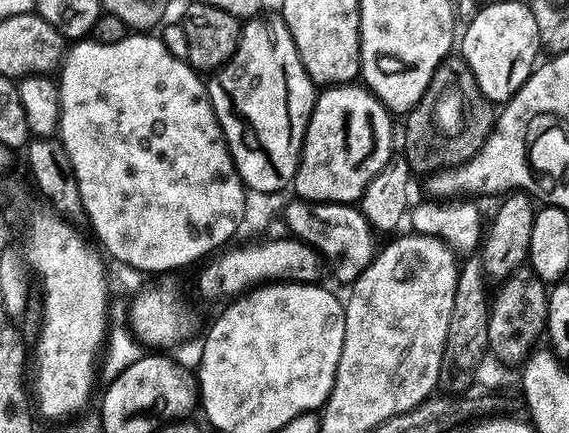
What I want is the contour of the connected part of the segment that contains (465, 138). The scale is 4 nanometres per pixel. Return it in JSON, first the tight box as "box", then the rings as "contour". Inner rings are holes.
{"box":[404,84,496,172],"contour":[[[456,84],[456,86],[458,86],[458,96],[462,100],[460,102],[462,104],[460,106],[462,122],[460,122],[460,128],[456,132],[446,132],[446,130],[442,130],[438,126],[436,116],[434,116],[434,100],[422,100],[416,107],[416,113],[405,119],[405,122],[407,121],[407,132],[418,134],[419,140],[422,141],[419,146],[414,142],[408,143],[406,151],[404,151],[406,163],[409,164],[411,171],[426,170],[425,172],[433,172],[439,168],[445,168],[457,163],[459,160],[469,158],[470,155],[482,147],[490,131],[494,129],[496,121],[495,107],[484,96],[484,92],[480,92],[478,85]],[[436,140],[440,142],[434,142]],[[418,150],[422,154],[418,154]]]}

